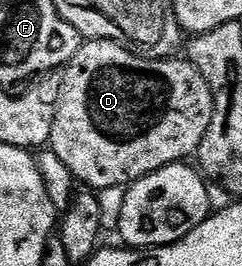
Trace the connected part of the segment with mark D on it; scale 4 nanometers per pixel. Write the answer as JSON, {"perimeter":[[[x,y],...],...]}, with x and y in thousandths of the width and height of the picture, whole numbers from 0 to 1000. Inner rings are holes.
{"perimeter":[[[364,150],[331,169],[314,207],[281,233],[277,248],[260,252],[248,368],[231,383],[231,432],[215,470],[207,556],[240,586],[240,602],[256,602],[256,617],[273,617],[273,632],[289,632],[302,673],[318,688],[347,684],[331,692],[397,722],[438,707],[471,707],[475,699],[525,703],[579,669],[620,662],[690,624],[715,624],[723,609],[777,602],[789,579],[798,590],[822,568],[835,511],[851,511],[851,481],[868,481],[880,406],[884,376],[876,372],[868,316],[851,316],[835,271],[818,271],[818,256],[802,256],[802,241],[756,214],[583,218],[574,203],[545,199],[525,173],[500,173],[492,158]]]}

